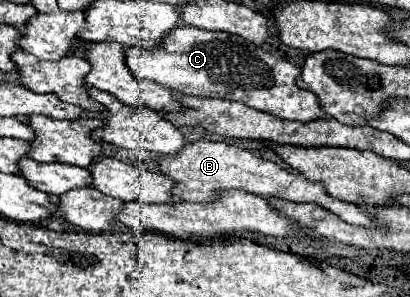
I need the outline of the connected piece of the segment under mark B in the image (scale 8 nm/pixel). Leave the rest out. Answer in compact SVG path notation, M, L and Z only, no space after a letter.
M205 140L189 142L185 146L185 150L179 150L177 154L161 156L157 160L157 166L159 166L161 174L165 174L173 180L173 184L175 184L173 196L177 196L179 200L211 202L217 192L237 188L237 190L245 190L251 194L275 196L275 198L291 200L291 202L315 202L321 208L331 210L333 214L337 214L341 220L345 220L349 224L373 226L373 218L367 210L363 210L355 204L349 204L349 202L329 198L329 194L325 194L325 188L321 184L307 182L307 178L301 178L301 174L297 174L295 170L283 170L275 162L257 158L251 152L231 146L231 144L225 144L225 142L205 142Z

